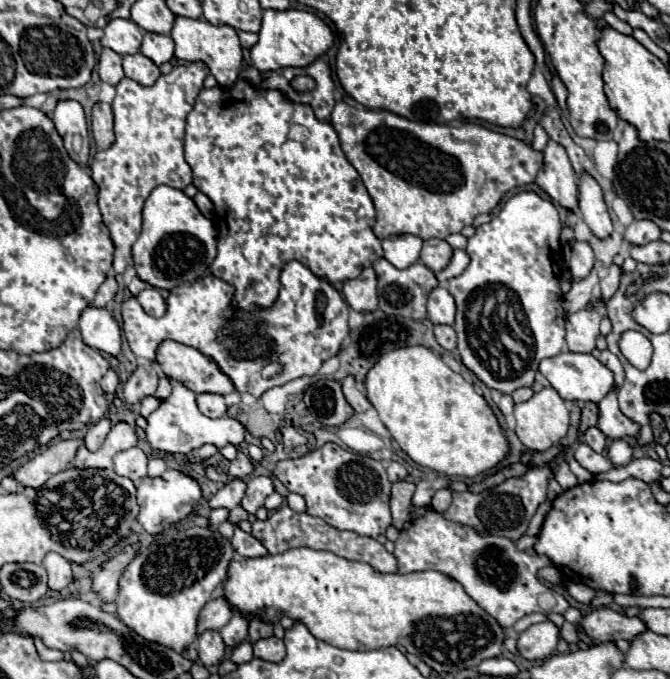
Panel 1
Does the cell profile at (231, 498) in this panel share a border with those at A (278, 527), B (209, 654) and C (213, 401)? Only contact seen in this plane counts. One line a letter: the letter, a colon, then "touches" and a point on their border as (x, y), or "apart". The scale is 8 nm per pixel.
A: apart
B: apart
C: apart

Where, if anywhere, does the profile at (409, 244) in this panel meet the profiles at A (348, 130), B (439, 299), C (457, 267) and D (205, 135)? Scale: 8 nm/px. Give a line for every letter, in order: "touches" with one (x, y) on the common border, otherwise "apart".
A: touches (402, 234)
B: apart
C: apart
D: touches (382, 248)

